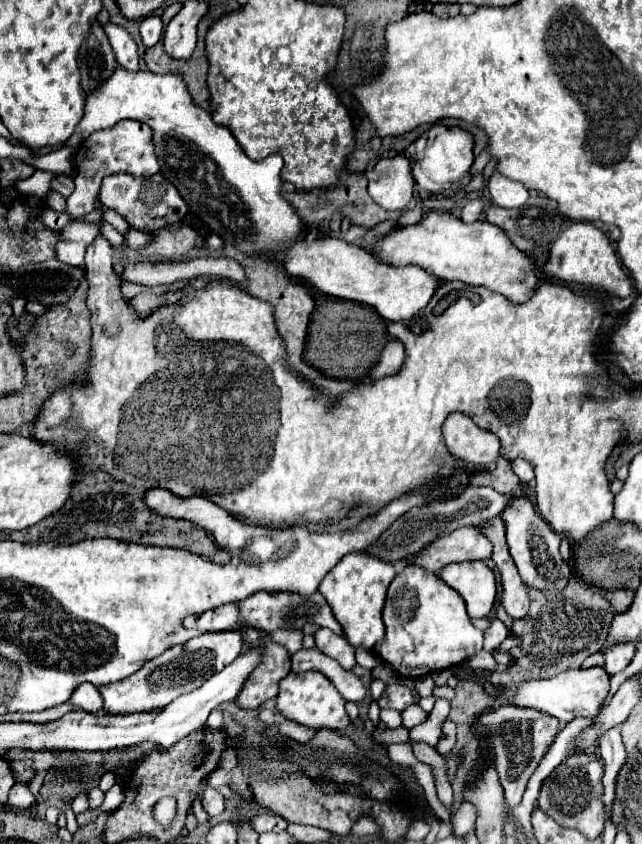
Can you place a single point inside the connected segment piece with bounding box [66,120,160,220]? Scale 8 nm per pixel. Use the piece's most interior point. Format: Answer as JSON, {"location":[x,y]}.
{"location":[128,147]}

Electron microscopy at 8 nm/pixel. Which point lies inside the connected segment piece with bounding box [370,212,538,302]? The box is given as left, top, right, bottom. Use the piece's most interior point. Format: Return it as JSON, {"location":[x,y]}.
{"location":[478,254]}

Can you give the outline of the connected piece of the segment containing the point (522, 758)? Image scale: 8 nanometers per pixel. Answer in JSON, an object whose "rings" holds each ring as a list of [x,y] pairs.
{"rings":[[[500,706],[492,712],[482,712],[476,718],[476,734],[478,738],[482,736],[484,742],[488,742],[488,750],[494,756],[508,806],[516,806],[522,800],[522,794],[526,790],[532,772],[538,768],[550,744],[556,740],[558,730],[560,730],[558,718],[532,708]]]}

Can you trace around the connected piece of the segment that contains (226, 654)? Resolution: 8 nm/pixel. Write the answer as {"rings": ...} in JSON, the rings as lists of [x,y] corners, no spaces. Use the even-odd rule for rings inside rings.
{"rings":[[[228,630],[228,632],[210,632],[202,634],[198,638],[188,640],[182,646],[172,646],[164,654],[152,658],[146,662],[138,672],[132,676],[100,686],[100,694],[104,698],[104,712],[106,714],[136,714],[136,712],[156,712],[166,708],[174,698],[182,694],[190,694],[210,674],[220,672],[224,666],[234,662],[238,654],[242,652],[244,642],[238,630]]]}

